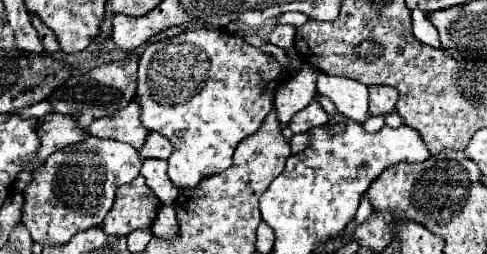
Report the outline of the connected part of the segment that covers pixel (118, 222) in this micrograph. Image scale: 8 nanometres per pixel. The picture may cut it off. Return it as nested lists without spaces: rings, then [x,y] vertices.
[[[139,175],[129,185],[117,189],[115,203],[101,229],[113,237],[125,237],[135,229],[149,229],[157,217],[159,199],[153,197],[145,179]]]

